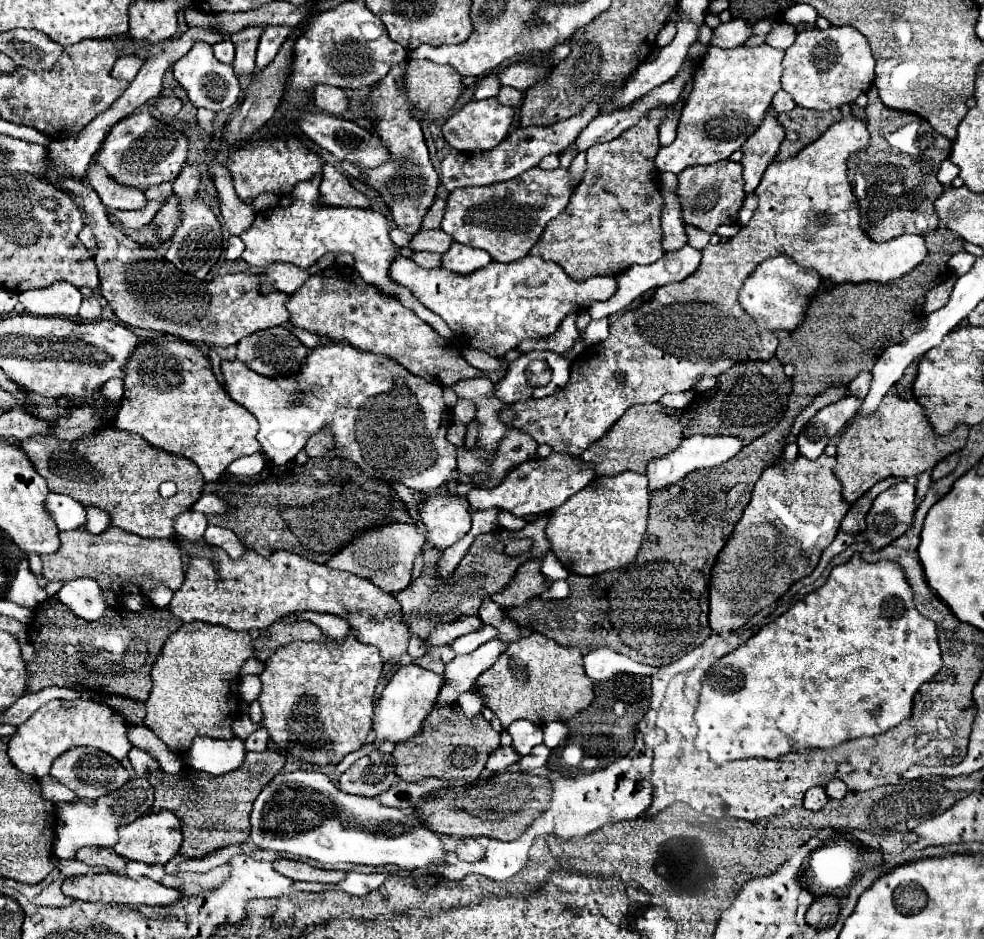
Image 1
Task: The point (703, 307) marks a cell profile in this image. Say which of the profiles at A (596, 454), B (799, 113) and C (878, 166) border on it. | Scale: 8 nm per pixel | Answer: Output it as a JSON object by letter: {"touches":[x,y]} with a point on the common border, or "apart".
{"A":{"touches":[615,422]},"B":{"touches":[811,142]},"C":{"touches":[858,201]}}

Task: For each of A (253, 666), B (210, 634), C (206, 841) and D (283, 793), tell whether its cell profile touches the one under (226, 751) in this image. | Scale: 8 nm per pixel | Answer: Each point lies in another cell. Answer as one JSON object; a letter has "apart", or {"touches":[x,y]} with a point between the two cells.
{"A":"apart","B":{"touches":[206,736]},"C":{"touches":[212,773]},"D":"apart"}

